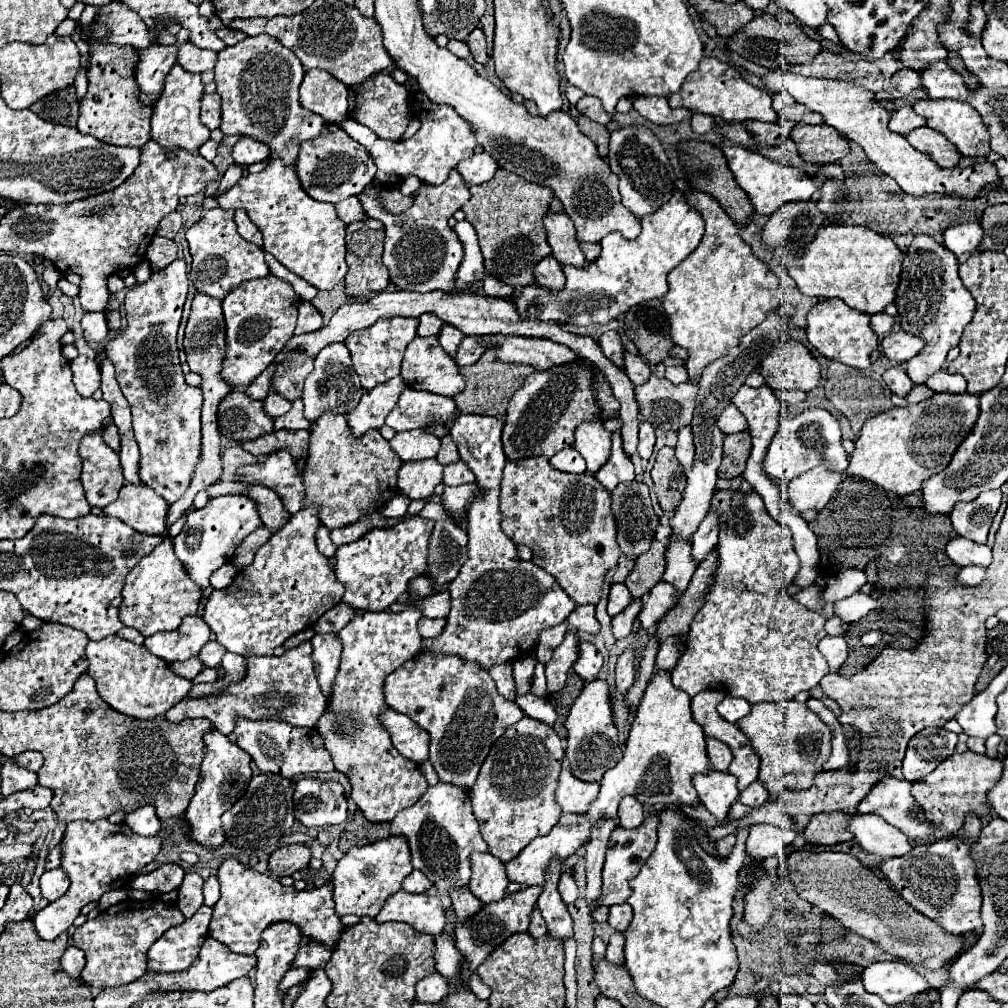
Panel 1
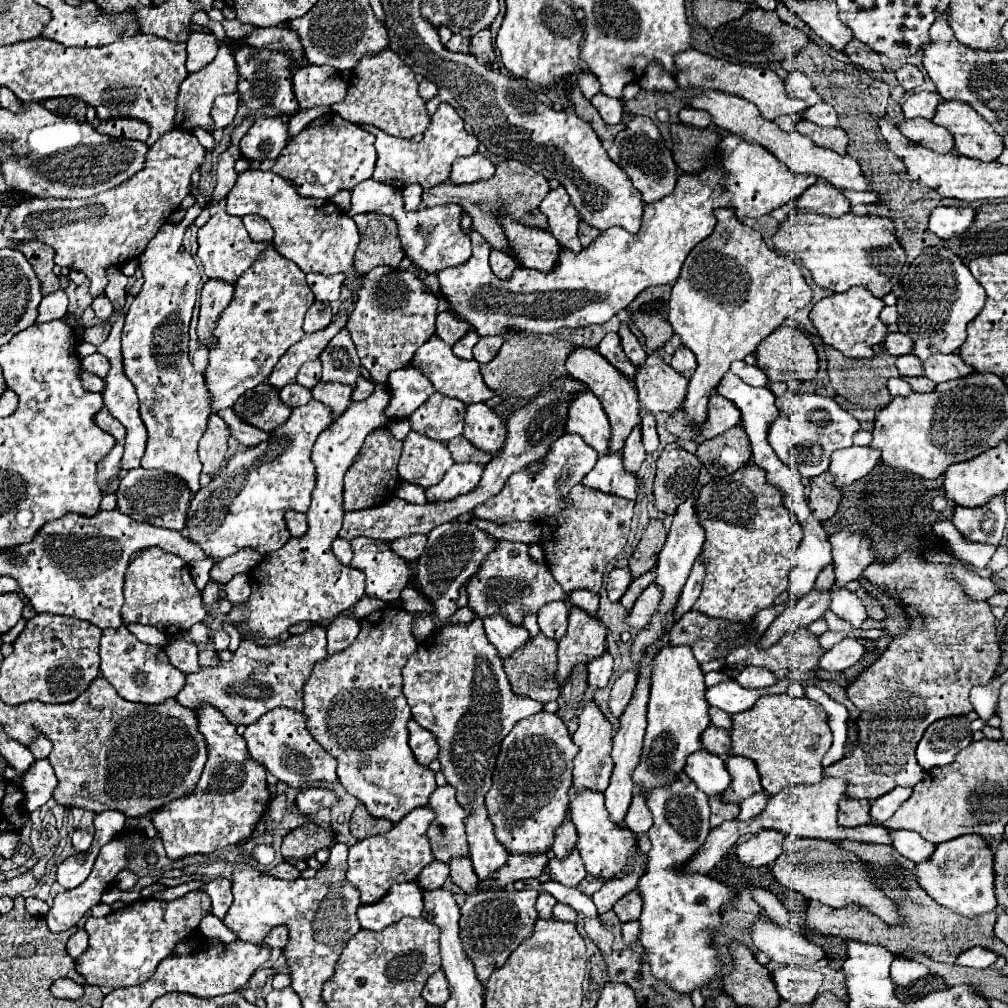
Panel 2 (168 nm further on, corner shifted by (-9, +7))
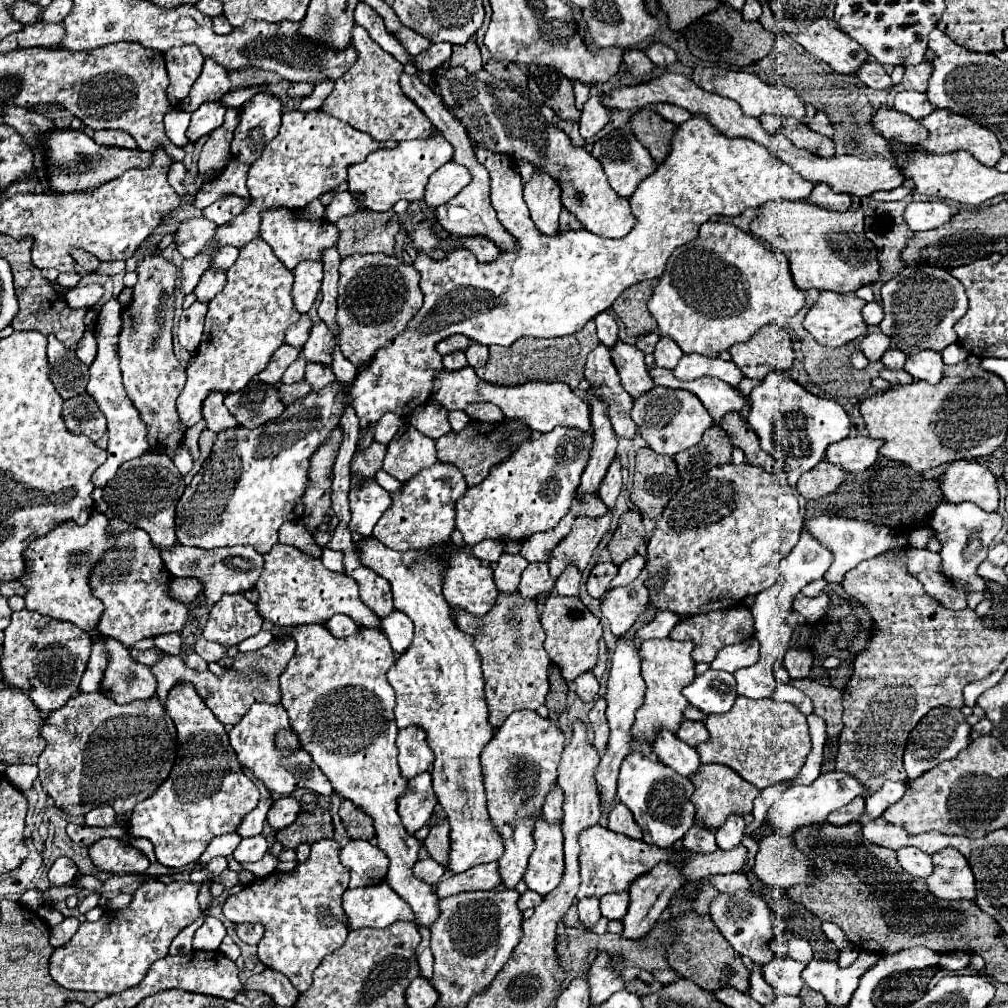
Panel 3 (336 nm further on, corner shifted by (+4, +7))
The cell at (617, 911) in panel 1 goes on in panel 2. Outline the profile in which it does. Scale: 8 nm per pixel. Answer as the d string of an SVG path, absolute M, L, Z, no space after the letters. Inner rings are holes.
M636 889L630 891L630 895L624 895L622 899L618 899L614 905L614 913L620 917L622 923L638 919L640 911L642 911L642 899Z

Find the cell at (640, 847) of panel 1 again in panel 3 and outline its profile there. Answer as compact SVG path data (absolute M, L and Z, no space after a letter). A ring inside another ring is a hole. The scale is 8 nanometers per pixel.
M585 897L581 901L577 901L579 907L579 919L585 927L591 927L599 921L601 911L599 911L599 897Z

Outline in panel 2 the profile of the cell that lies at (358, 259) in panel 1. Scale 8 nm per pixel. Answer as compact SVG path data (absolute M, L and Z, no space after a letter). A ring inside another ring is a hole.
M362 213L354 217L360 231L360 245L354 255L356 273L364 275L376 265L398 267L404 259L396 221L380 213Z

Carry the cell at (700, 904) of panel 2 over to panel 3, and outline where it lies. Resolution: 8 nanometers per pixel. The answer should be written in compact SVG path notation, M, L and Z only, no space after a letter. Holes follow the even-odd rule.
M631 751L621 765L619 781L617 781L617 795L619 801L625 803L635 821L643 829L643 841L657 845L661 849L671 849L683 835L693 827L695 821L695 805L691 801L693 783L671 771L661 761L651 761L641 751Z

